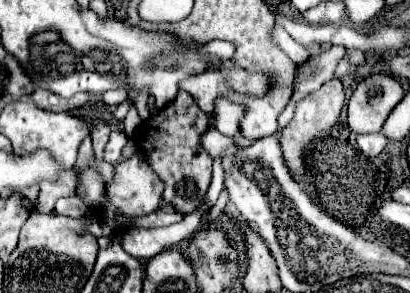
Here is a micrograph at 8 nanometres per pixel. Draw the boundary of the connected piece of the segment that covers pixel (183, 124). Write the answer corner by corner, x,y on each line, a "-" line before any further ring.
181,90
169,106
155,112
147,122
143,122
137,128
135,134
135,140
143,148
151,168
165,184
165,192
163,192
165,202
171,204
177,212
183,212
185,216
195,212
205,202
205,194
211,184
213,158
199,144
199,136
203,136
207,126
209,126
209,114
205,114
195,104
189,92

